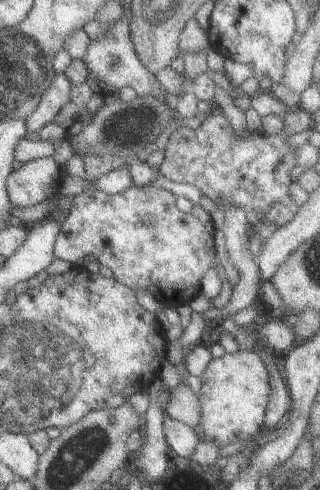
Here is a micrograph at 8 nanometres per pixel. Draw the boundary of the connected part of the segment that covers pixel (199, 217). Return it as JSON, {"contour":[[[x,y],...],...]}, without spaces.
{"contour":[[[149,185],[128,186],[124,191],[108,195],[97,189],[82,190],[73,196],[67,216],[59,225],[60,229],[52,246],[54,258],[73,265],[87,254],[109,268],[112,277],[131,290],[146,290],[164,307],[177,307],[189,302],[200,292],[199,280],[208,268],[215,268],[217,258],[213,249],[213,223],[210,214],[197,202],[192,202],[189,212],[175,207],[175,196],[163,189],[153,189]]]}

